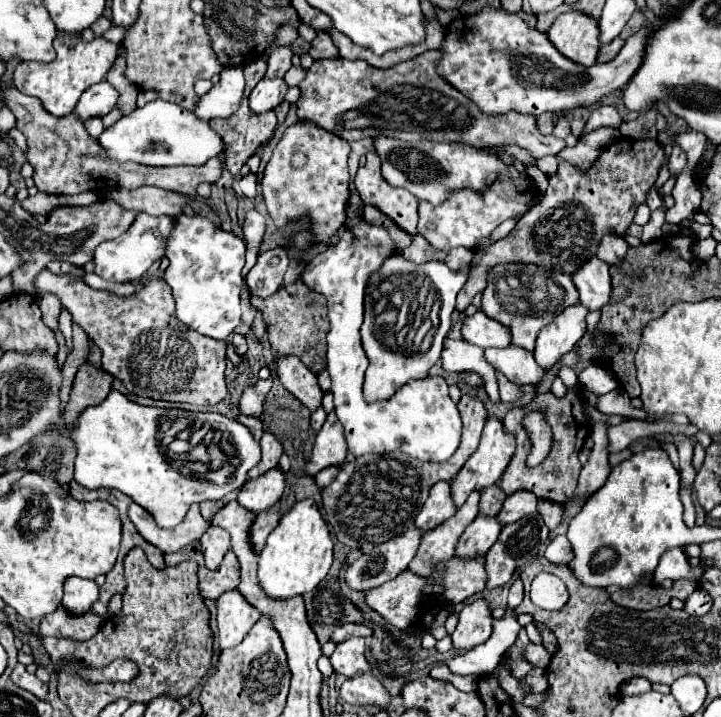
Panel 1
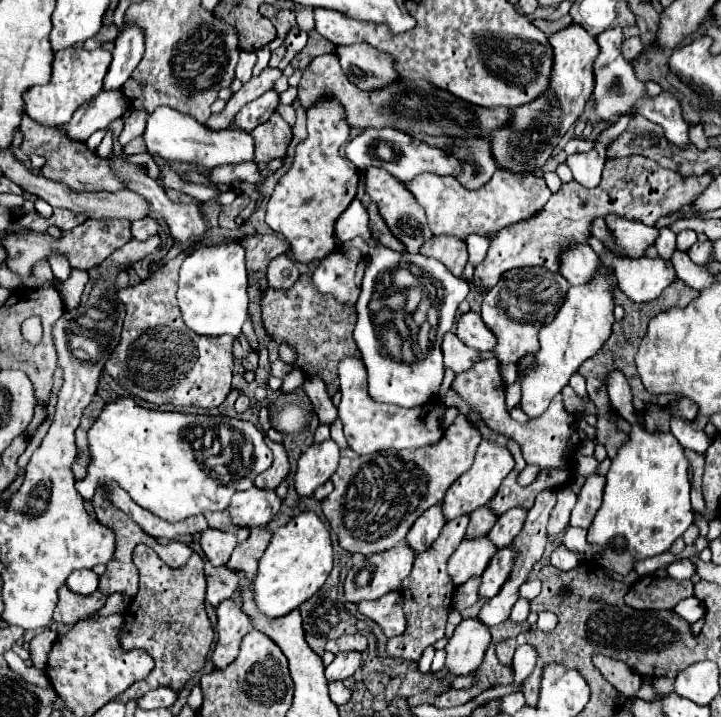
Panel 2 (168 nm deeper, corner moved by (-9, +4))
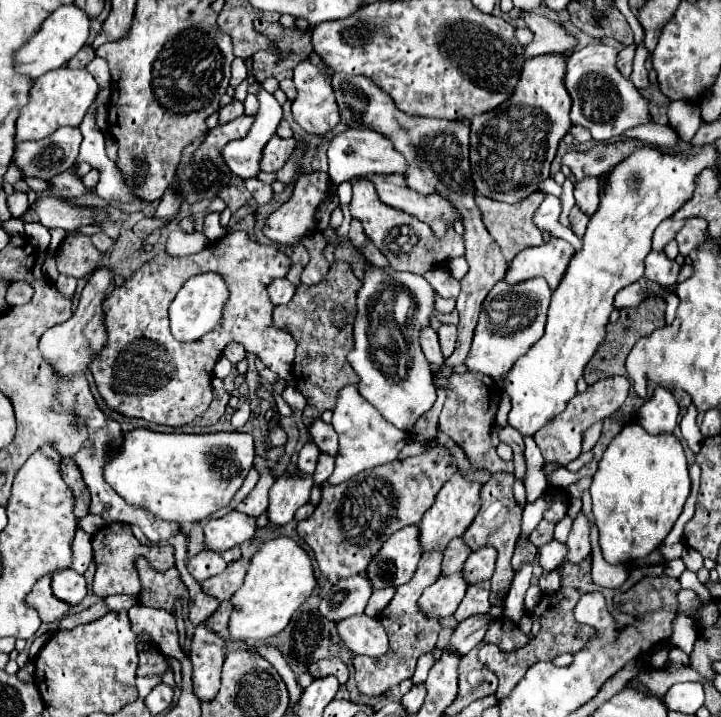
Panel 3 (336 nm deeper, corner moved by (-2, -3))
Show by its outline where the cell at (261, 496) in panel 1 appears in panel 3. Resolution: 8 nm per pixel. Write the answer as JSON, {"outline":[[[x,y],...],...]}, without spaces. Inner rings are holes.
{"outline":[[[231,511],[221,519],[211,519],[205,525],[203,533],[205,533],[205,539],[203,539],[205,549],[221,553],[221,551],[227,551],[227,549],[243,543],[243,541],[253,539],[255,519],[247,517],[243,513]]]}

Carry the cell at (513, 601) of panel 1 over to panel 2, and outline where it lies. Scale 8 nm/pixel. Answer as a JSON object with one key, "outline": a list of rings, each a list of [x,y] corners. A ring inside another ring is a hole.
{"outline":[[[526,580],[522,584],[522,590],[520,590],[520,596],[526,598],[526,600],[532,600],[540,594],[540,580]]]}

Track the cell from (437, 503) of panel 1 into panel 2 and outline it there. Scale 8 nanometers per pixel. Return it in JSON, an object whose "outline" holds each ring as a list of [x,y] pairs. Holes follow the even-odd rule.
{"outline":[[[440,502],[440,504],[434,504],[430,510],[426,510],[422,518],[414,522],[414,526],[406,536],[406,542],[410,542],[410,548],[414,552],[422,552],[440,536],[444,524],[446,524],[446,518],[442,514],[442,502]]]}

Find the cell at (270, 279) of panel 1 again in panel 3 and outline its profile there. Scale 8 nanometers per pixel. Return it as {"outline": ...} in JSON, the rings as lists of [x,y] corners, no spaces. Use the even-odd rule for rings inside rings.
{"outline":[[[275,279],[269,285],[269,295],[273,305],[287,305],[295,293],[295,285],[289,279]]]}

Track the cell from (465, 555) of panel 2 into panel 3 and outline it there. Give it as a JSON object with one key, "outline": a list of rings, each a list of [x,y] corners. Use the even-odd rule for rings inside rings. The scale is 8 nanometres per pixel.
{"outline":[[[453,573],[449,577],[441,575],[431,587],[423,591],[423,595],[417,601],[417,609],[425,617],[443,619],[455,613],[465,591],[467,591],[467,583],[463,581],[461,573]]]}

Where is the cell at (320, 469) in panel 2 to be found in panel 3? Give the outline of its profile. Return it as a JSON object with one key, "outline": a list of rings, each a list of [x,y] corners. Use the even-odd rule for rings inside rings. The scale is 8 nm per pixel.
{"outline":[[[281,475],[269,491],[267,521],[273,527],[287,525],[295,511],[309,501],[309,491],[313,487],[313,477],[291,477]]]}

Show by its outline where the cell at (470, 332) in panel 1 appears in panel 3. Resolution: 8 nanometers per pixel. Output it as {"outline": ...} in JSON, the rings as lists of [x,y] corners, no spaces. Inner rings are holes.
{"outline":[[[441,325],[441,327],[439,327],[439,331],[437,331],[437,335],[439,335],[441,353],[443,353],[443,357],[447,359],[447,357],[453,353],[453,349],[455,349],[455,341],[457,341],[457,327],[455,327],[455,325]]]}

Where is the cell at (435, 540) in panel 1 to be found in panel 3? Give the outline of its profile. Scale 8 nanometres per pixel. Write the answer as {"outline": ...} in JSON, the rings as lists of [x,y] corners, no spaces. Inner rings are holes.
{"outline":[[[423,553],[419,567],[413,575],[413,579],[401,587],[397,587],[393,599],[389,601],[389,605],[381,611],[379,621],[383,623],[387,637],[389,637],[389,651],[383,657],[353,657],[351,665],[355,669],[355,683],[361,695],[367,697],[379,697],[385,691],[389,691],[391,687],[399,685],[405,679],[413,677],[417,659],[423,653],[431,653],[435,643],[437,643],[437,635],[439,635],[439,619],[427,619],[419,613],[417,609],[417,599],[419,595],[425,591],[425,587],[433,585],[439,575],[441,575],[441,553]]]}

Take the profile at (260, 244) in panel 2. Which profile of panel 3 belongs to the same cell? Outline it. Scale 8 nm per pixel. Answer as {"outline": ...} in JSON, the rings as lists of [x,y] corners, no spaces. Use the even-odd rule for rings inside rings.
{"outline":[[[245,231],[227,233],[189,257],[171,257],[163,251],[157,253],[103,301],[107,343],[89,365],[101,399],[113,411],[129,419],[137,417],[169,427],[191,423],[213,399],[213,367],[231,341],[242,344],[273,373],[289,381],[297,345],[291,333],[273,327],[273,305],[267,295],[267,285],[285,277],[289,267],[291,259],[285,251],[275,245],[261,245]],[[199,273],[221,273],[229,287],[229,299],[223,307],[219,325],[211,333],[193,343],[179,343],[169,331],[167,309],[175,293],[183,287],[183,281]]]}

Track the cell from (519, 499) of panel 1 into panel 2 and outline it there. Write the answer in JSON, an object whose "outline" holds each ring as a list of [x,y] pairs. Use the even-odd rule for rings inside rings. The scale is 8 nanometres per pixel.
{"outline":[[[516,506],[514,510],[506,510],[506,514],[502,514],[496,522],[496,526],[488,532],[488,538],[498,546],[504,548],[508,546],[522,530],[522,522],[526,520],[528,510],[522,510],[520,506]]]}

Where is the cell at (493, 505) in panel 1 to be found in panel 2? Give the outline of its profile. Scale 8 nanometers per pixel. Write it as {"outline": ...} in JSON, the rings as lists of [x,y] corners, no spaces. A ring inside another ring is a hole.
{"outline":[[[482,506],[478,510],[474,510],[470,514],[470,524],[468,524],[468,532],[466,536],[468,538],[474,538],[474,536],[480,536],[480,534],[488,534],[494,526],[494,522],[498,520],[498,516],[490,510],[490,506]]]}

